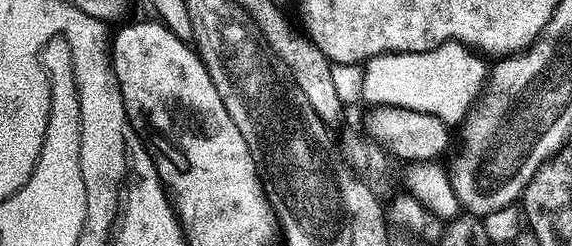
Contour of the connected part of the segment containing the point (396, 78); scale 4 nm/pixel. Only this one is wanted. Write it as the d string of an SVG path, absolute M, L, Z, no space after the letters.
M462 44L438 46L436 50L430 50L424 54L382 54L376 58L370 58L365 64L364 70L367 71L363 74L363 98L369 102L368 104L401 106L403 109L413 109L417 112L429 112L444 120L459 117L462 119L465 112L476 105L489 77L488 63L485 64L482 60L484 61L478 53L472 52Z

